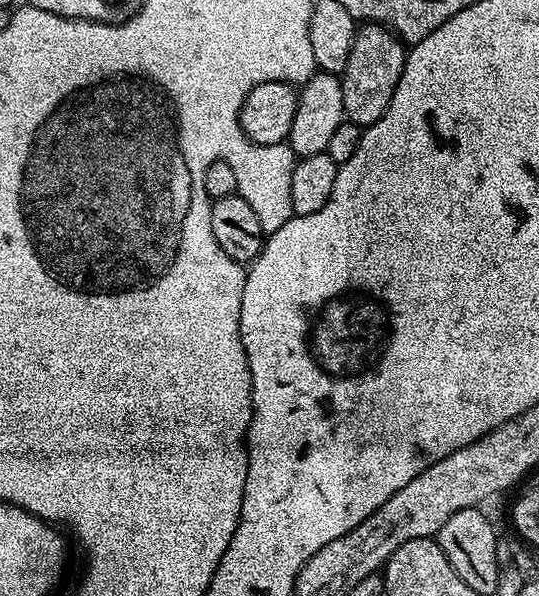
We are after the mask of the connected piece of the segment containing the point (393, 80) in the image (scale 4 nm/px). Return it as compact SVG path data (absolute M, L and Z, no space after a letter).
M364 23L357 28L354 45L350 47L350 57L346 59L340 82L347 120L367 127L382 119L386 107L390 107L394 87L398 87L405 56L405 46L391 29L379 23Z

